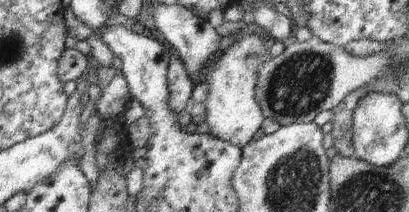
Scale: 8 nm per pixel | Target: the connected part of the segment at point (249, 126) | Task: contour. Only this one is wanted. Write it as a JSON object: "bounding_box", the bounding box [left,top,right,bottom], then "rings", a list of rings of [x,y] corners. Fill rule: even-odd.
{"bounding_box":[202,32,270,148],"rings":[[[244,32],[231,46],[221,51],[212,68],[202,73],[208,96],[203,102],[206,108],[208,135],[226,141],[236,148],[244,148],[262,124],[262,112],[254,100],[254,80],[258,66],[269,58],[270,39],[265,34]]]}

